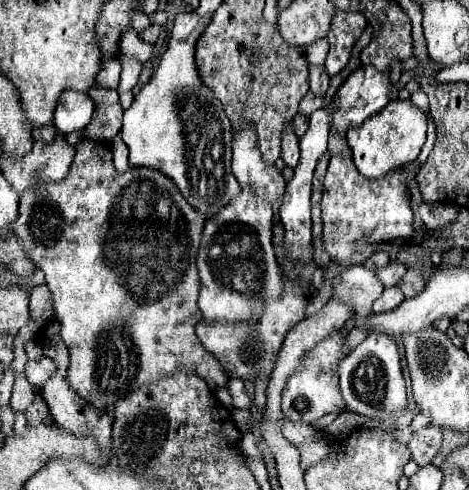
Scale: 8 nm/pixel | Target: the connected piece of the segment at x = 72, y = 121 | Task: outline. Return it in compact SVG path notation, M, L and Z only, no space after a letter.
M65 91L61 93L57 107L53 111L53 127L61 135L69 135L73 131L85 129L91 115L93 115L93 99L87 93L79 91Z

